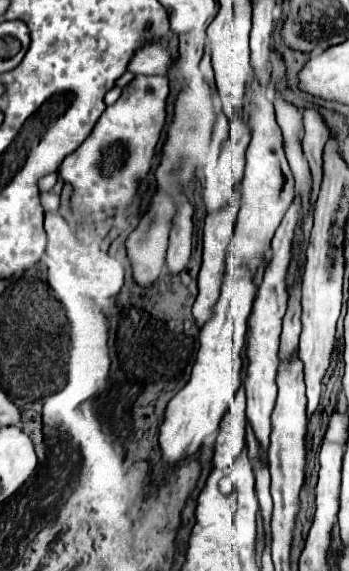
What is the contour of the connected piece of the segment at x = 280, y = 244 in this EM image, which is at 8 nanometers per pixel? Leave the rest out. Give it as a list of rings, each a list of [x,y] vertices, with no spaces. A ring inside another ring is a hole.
[[[293,200],[291,208],[287,210],[281,226],[277,228],[273,240],[271,240],[271,248],[273,248],[273,256],[271,262],[267,266],[265,272],[265,280],[257,292],[255,304],[253,304],[253,314],[249,316],[249,344],[247,344],[247,356],[249,356],[249,368],[247,368],[247,378],[245,378],[245,386],[247,386],[247,420],[255,432],[255,438],[259,442],[259,460],[263,464],[269,462],[267,452],[269,452],[269,444],[271,444],[271,414],[275,408],[275,400],[277,400],[277,368],[279,368],[279,336],[281,336],[281,320],[285,316],[287,310],[287,290],[283,284],[283,278],[287,274],[287,258],[291,258],[291,238],[293,238],[293,230],[295,230],[295,222],[299,216],[299,202]]]

